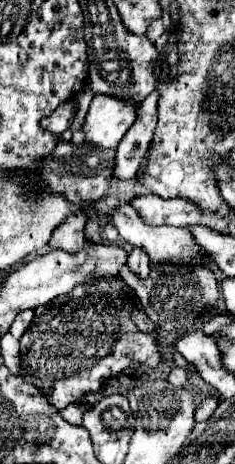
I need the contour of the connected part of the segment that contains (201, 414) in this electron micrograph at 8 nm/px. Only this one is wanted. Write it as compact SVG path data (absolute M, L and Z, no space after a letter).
M205 400L197 406L197 410L195 410L195 422L203 422L203 420L207 420L213 412L215 412L215 408L217 408L219 404L215 402L215 400L207 400L207 404L205 404Z

